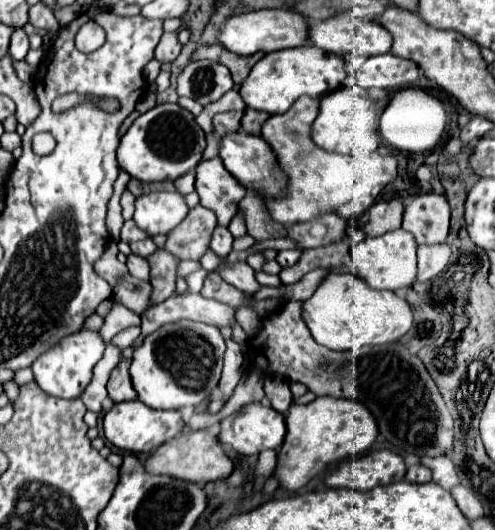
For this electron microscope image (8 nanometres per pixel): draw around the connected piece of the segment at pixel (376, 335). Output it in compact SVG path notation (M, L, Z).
M331 273L313 297L303 303L303 321L317 343L333 351L357 353L365 345L383 345L401 339L413 325L413 311L393 291L371 291L357 275Z

